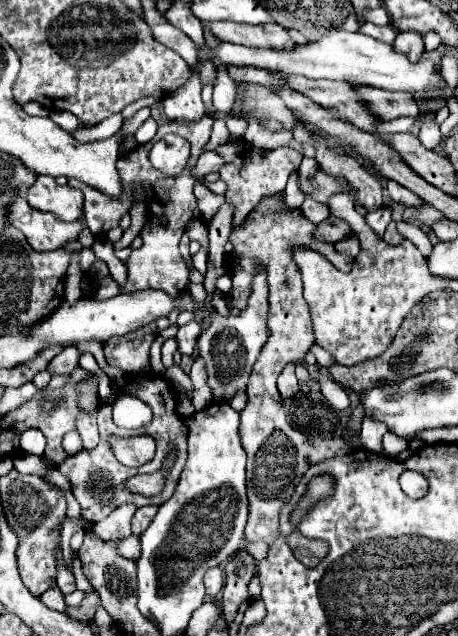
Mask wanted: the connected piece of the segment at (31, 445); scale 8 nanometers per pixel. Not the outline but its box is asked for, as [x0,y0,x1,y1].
[21,428,45,456]

